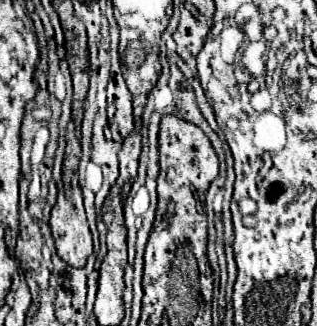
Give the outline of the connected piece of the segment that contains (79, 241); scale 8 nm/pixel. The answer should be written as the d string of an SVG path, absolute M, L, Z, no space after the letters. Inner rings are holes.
M50 213L50 229L58 257L70 267L84 267L92 255L86 213Z

